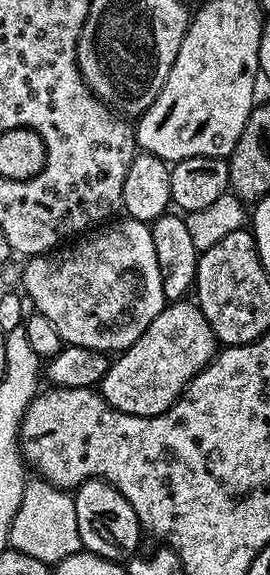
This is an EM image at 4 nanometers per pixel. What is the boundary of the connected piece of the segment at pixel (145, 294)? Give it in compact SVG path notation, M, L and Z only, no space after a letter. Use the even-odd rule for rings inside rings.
M120 216L51 254L37 254L25 262L28 263L24 266L23 293L38 313L58 328L58 336L62 336L69 346L101 352L126 351L138 336L142 336L142 332L146 332L146 328L150 328L150 320L154 320L166 305L162 272L158 272L158 256L154 253L154 236L147 222Z

